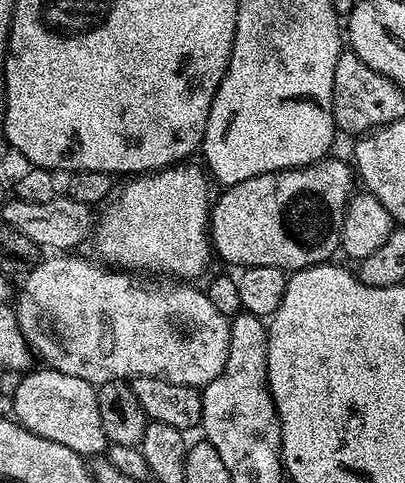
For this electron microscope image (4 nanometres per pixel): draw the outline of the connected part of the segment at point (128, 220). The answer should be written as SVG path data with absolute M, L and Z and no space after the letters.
M181 162L171 168L161 168L159 172L140 174L129 179L132 181L121 190L120 197L118 197L118 192L115 199L103 209L105 210L104 217L101 220L99 217L95 225L94 241L96 240L96 248L100 251L101 261L133 274L175 278L180 282L195 281L195 276L203 274L208 259L213 259L214 256L214 249L210 243L209 181L203 171L200 173L198 169L191 168L190 165L191 163Z

